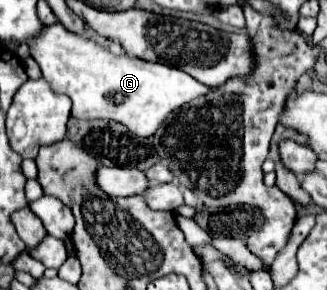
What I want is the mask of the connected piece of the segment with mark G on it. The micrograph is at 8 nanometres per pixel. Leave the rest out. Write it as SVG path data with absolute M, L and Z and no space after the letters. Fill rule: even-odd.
M61 23L43 27L29 47L31 57L39 63L51 89L73 101L73 117L117 121L133 135L141 137L151 137L173 109L211 91L211 87L201 85L185 71L171 65L143 61L127 53L113 55L95 41L79 33L69 33Z

